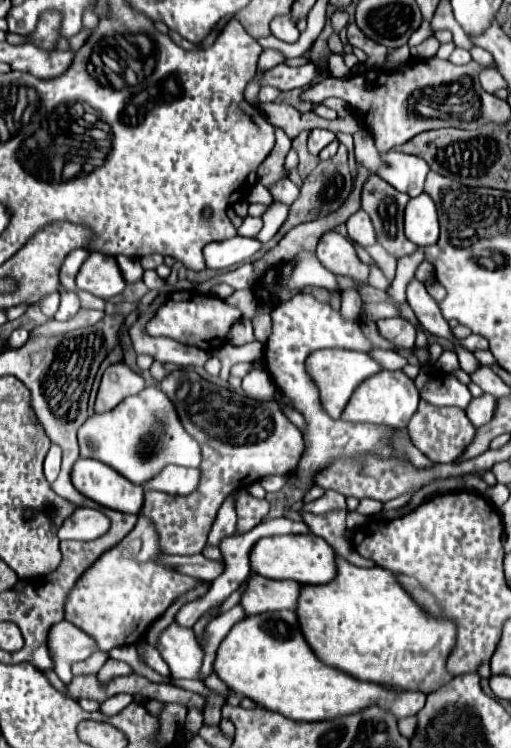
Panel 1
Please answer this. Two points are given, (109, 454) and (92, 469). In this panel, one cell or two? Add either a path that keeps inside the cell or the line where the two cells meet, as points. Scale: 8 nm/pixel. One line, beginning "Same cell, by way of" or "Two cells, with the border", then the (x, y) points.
Two cells, with the border (80, 458), (97, 459), (97, 461), (101, 461), (101, 463), (105, 463), (105, 465), (109, 465), (109, 467), (121, 473), (131, 483), (142, 486)

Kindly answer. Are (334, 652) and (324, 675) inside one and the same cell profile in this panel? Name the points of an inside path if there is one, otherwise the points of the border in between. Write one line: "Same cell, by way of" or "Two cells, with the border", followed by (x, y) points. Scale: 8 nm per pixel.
Two cells, with the border (296, 614), (305, 641), (307, 641), (313, 653), (325, 665), (340, 669), (347, 673), (347, 675), (352, 675), (355, 679), (380, 685)

